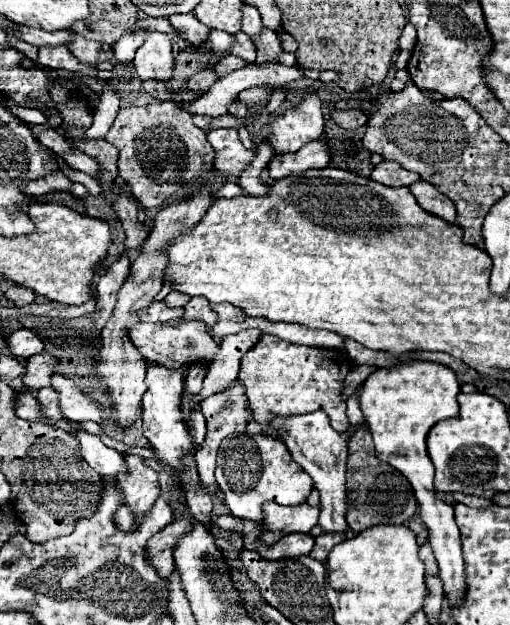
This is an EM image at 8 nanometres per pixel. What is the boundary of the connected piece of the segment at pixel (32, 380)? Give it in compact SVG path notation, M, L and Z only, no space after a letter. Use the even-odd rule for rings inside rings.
M39 352L27 358L27 370L23 374L23 384L31 392L39 392L41 388L51 384L51 374L57 368L57 360L51 354Z

